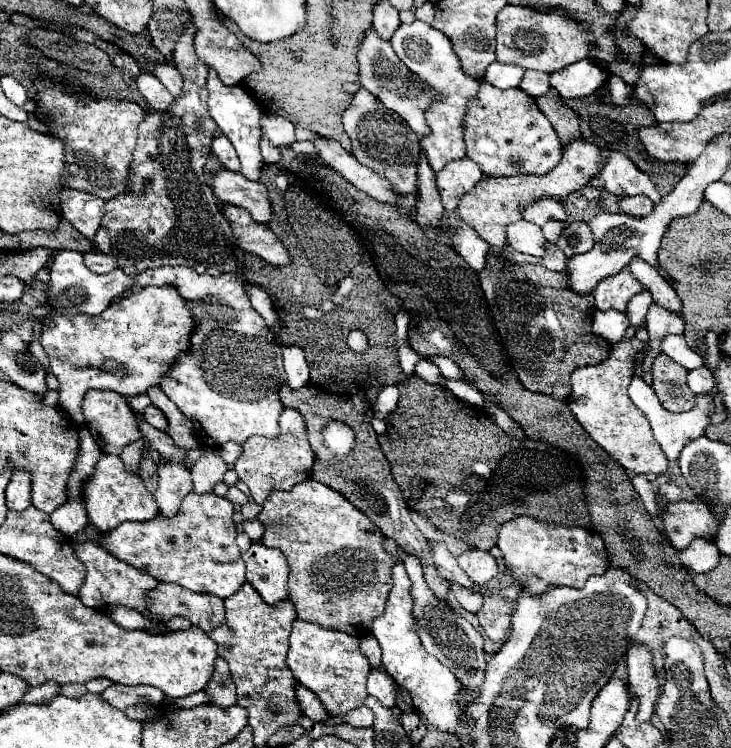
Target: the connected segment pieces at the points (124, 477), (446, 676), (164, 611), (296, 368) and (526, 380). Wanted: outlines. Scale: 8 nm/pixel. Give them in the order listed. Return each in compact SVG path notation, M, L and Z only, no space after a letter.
M104 453L100 457L92 479L84 485L84 501L90 523L96 525L96 529L116 529L124 521L150 521L158 515L156 499L146 491L140 475L124 469L124 463L118 455Z
M386 539L384 547L388 551L392 551L392 555L396 557L396 567L392 569L394 587L388 595L384 613L374 619L372 631L370 631L380 643L382 667L400 687L404 687L410 693L412 705L418 713L422 713L440 731L454 731L456 723L460 721L460 709L458 709L458 703L456 703L460 683L448 667L444 667L436 657L426 653L426 649L420 645L420 639L418 639L418 635L414 631L414 623L412 623L414 619L412 619L410 579L404 571L404 563L400 561L400 549L392 539Z
M160 583L156 591L148 597L148 611L164 621L182 615L190 619L192 625L210 633L220 623L224 623L224 601L208 593L194 593L174 583Z
M284 347L284 367L290 387L298 389L308 383L308 365L304 353L298 347Z
M490 249L486 255L486 267L478 273L478 279L480 285L488 285L482 287L484 297L490 305L494 323L504 341L504 347L508 349L512 365L528 391L544 393L566 401L570 397L570 375L574 373L574 369L584 365L598 365L608 357L610 343L602 337L596 337L590 329L594 297L572 293L572 289L568 289L566 273L554 273L544 269L542 265L530 263L516 265L516 269L508 269L508 273L504 273L504 269L500 269L500 257L496 257L496 251Z

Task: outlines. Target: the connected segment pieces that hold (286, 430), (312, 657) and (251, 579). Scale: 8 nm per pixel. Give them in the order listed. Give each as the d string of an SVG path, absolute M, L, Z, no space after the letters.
M284 409L280 415L280 437L278 439L264 439L264 437L250 437L242 445L242 455L236 461L234 469L240 477L240 481L248 487L250 497L260 505L270 491L290 491L296 483L304 481L312 473L314 465L314 453L310 449L310 443L306 439L306 425L304 417L300 417L294 409Z
M294 619L286 663L292 669L296 681L316 693L316 697L324 703L326 711L334 717L364 705L364 699L368 695L366 677L372 667L360 651L356 637L334 629L322 629L316 623Z
M252 543L248 551L242 553L242 559L246 563L246 581L260 593L260 597L268 605L288 599L288 563L280 549Z

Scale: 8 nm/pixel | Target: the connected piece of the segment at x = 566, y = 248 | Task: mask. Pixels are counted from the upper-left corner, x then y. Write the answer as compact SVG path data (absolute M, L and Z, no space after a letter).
M570 223L564 227L562 237L556 243L566 257L578 255L578 253L588 253L594 245L594 235L592 229L586 223Z

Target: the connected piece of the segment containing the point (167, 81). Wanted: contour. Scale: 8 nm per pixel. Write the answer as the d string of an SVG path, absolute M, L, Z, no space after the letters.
M148 65L146 69L148 69L148 73L156 75L174 97L180 97L184 81L182 81L182 77L174 65Z

